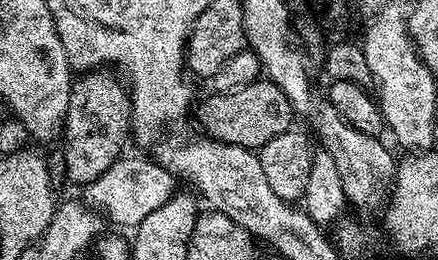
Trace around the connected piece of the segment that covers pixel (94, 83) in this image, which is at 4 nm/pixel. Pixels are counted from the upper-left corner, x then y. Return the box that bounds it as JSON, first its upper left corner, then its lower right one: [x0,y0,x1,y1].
[61,68,131,188]

